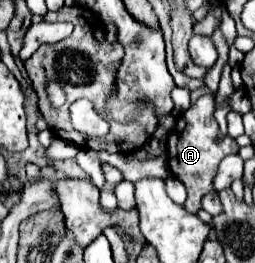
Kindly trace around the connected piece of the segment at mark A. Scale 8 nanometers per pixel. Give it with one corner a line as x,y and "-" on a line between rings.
205,94
201,96
193,106
189,106
181,118
185,122
185,128
183,130
175,130
169,134
167,138
167,164
169,164
169,170
175,178
179,178
185,188
187,188
187,202
185,202
185,210
195,214
199,208
201,208
201,198
213,190
211,182
213,182
213,176
215,176
215,170
217,170
217,164
229,156
229,154
235,154
237,152
237,142
233,138
223,138
221,142
217,140
219,136
219,126
217,126
217,120
213,116
213,110
215,110
215,98
213,94

